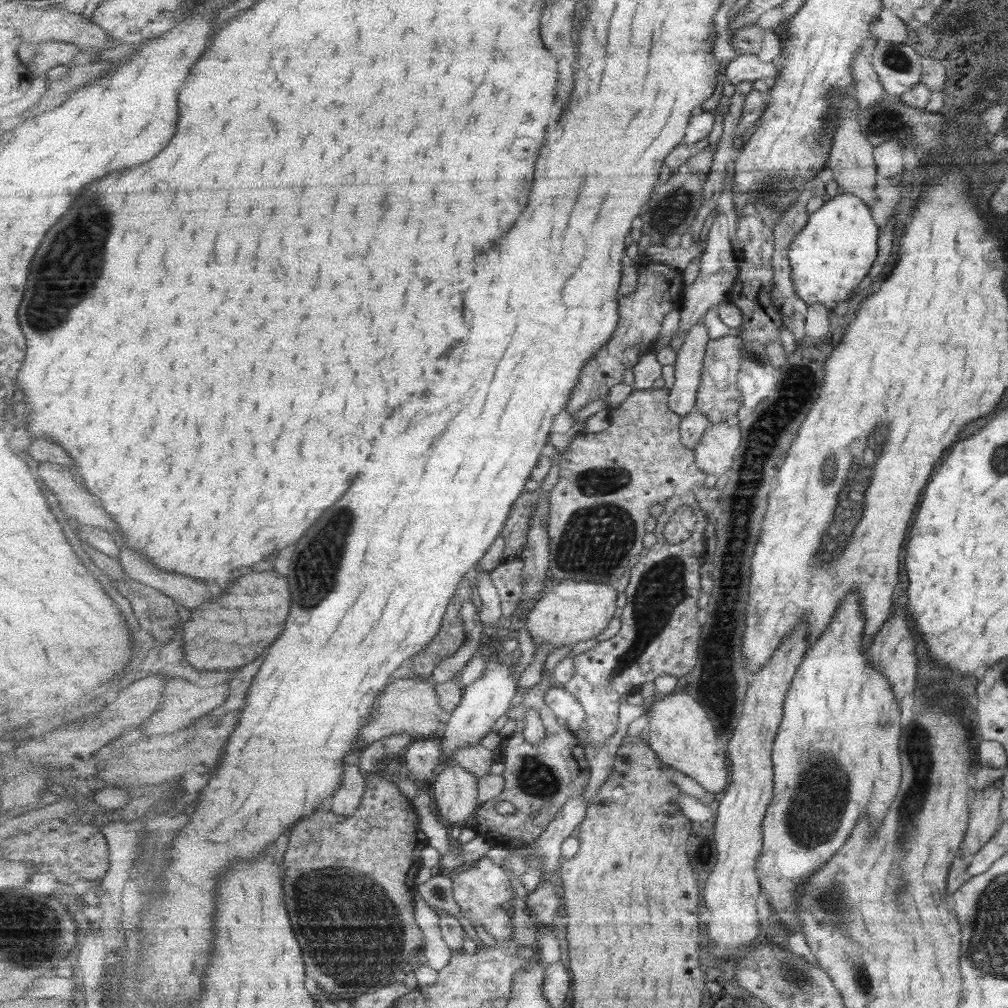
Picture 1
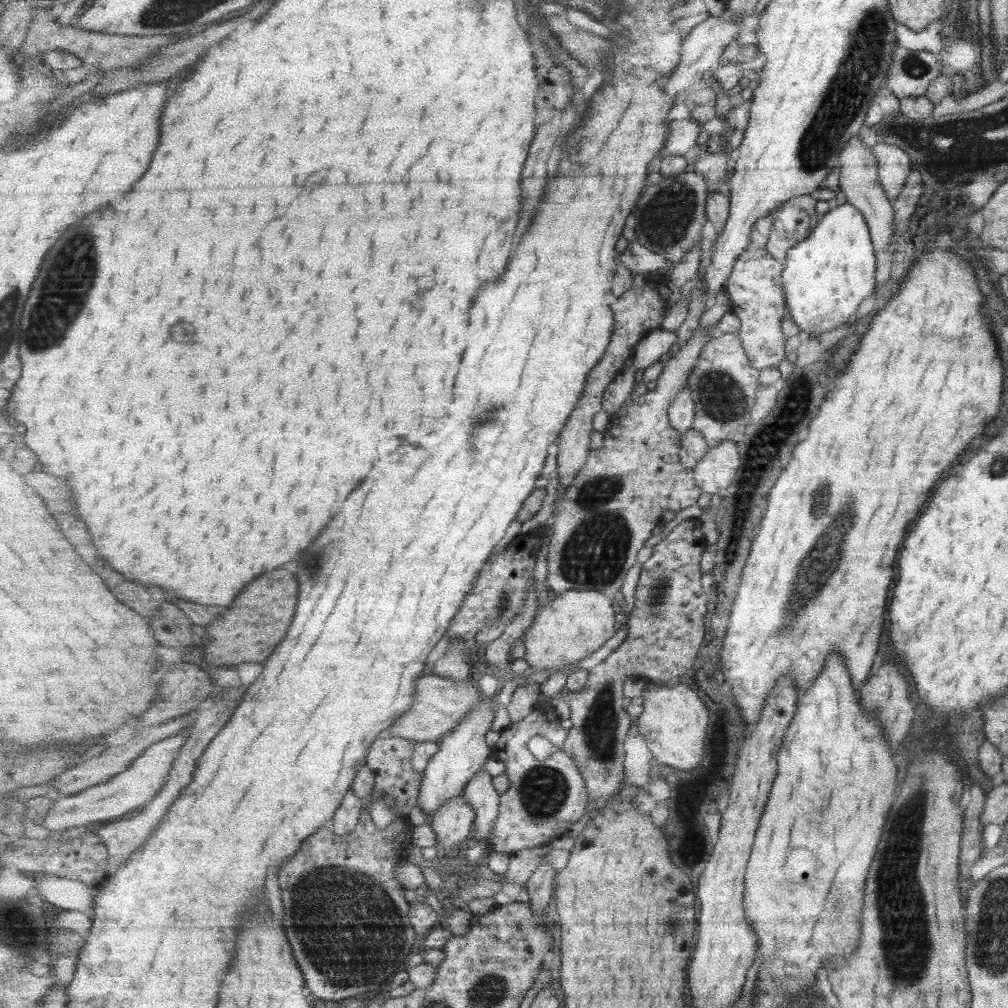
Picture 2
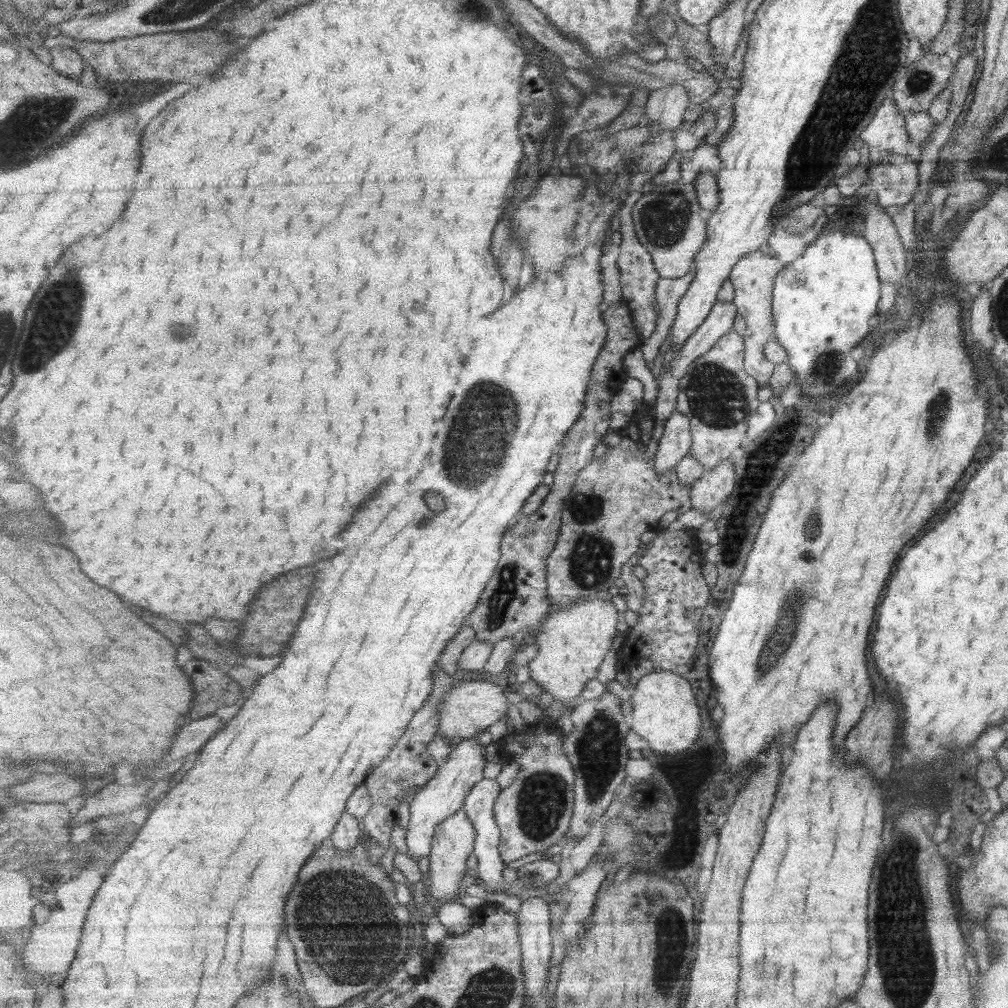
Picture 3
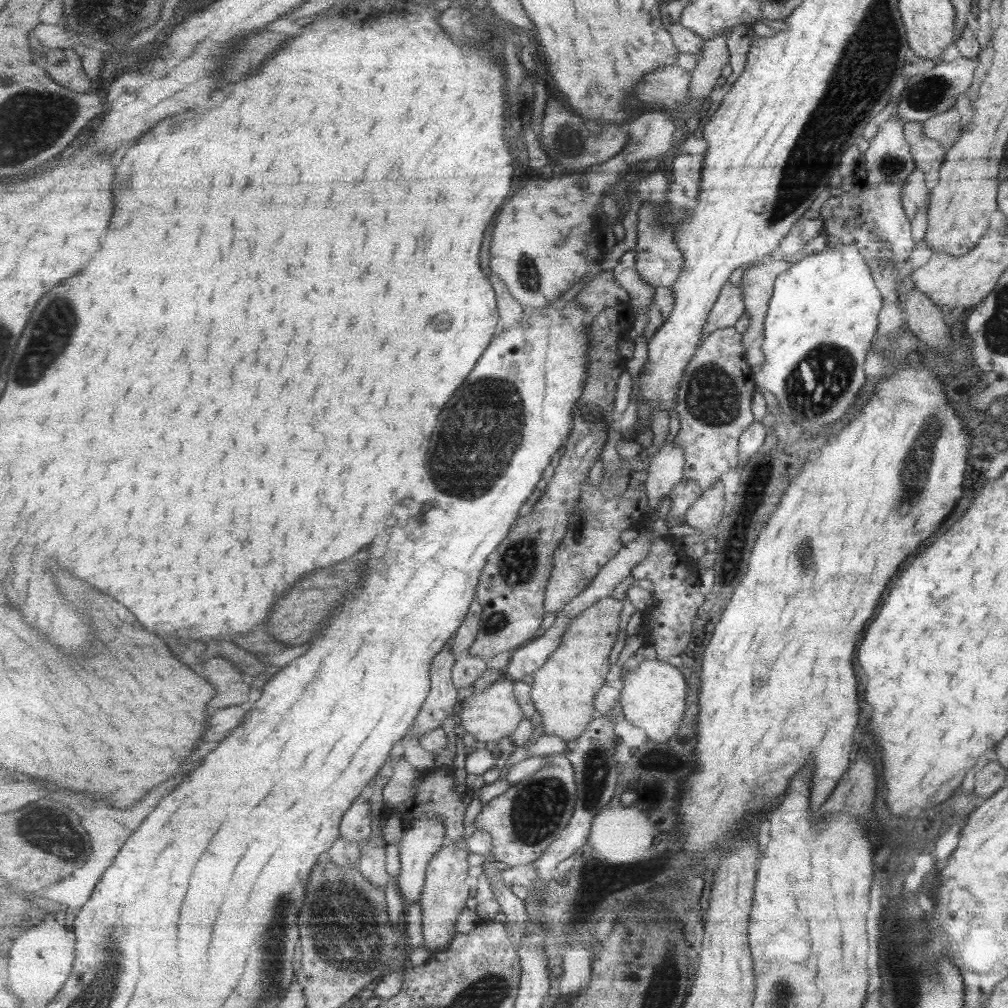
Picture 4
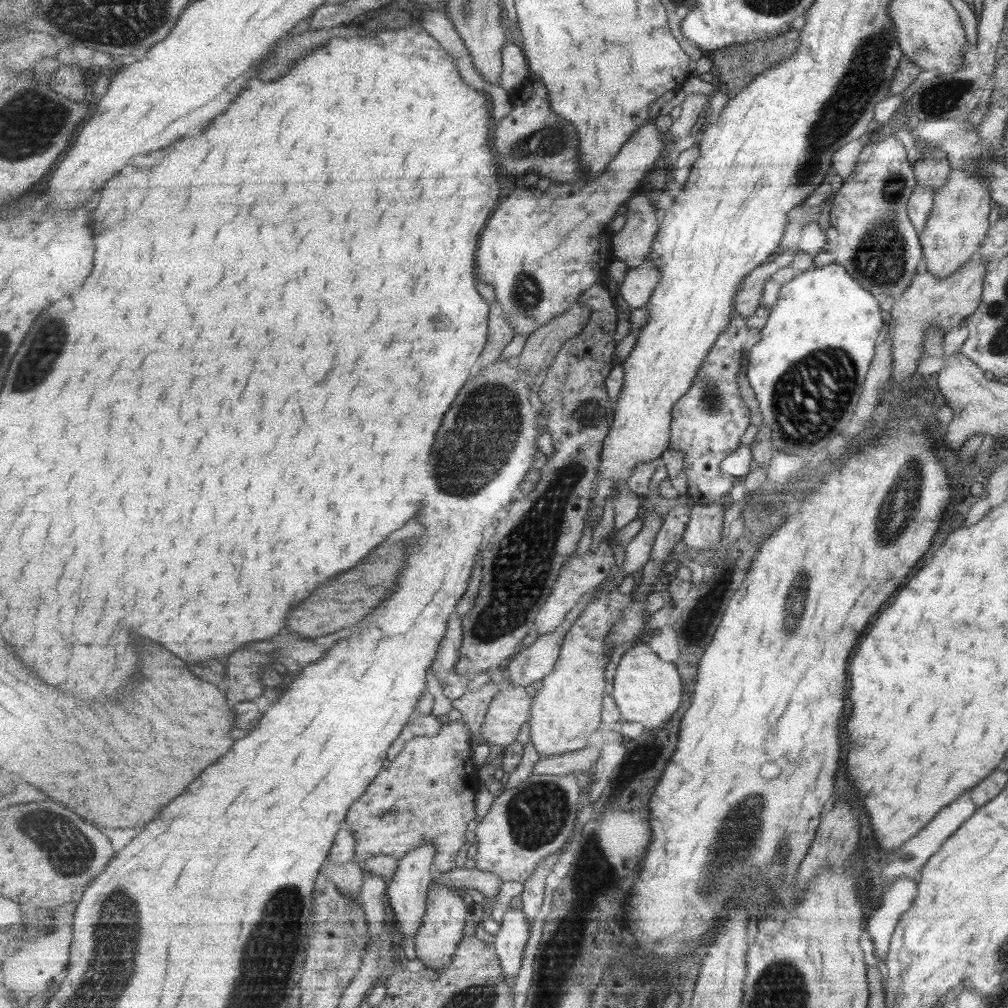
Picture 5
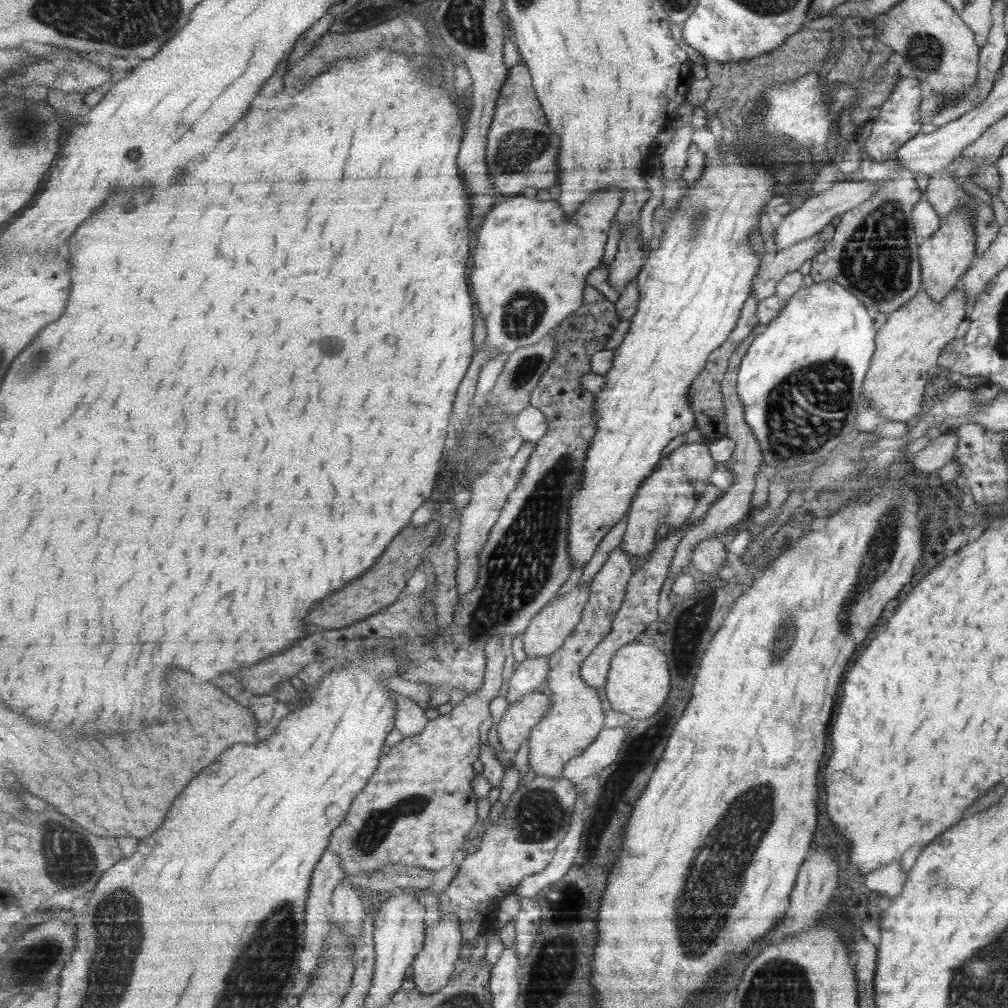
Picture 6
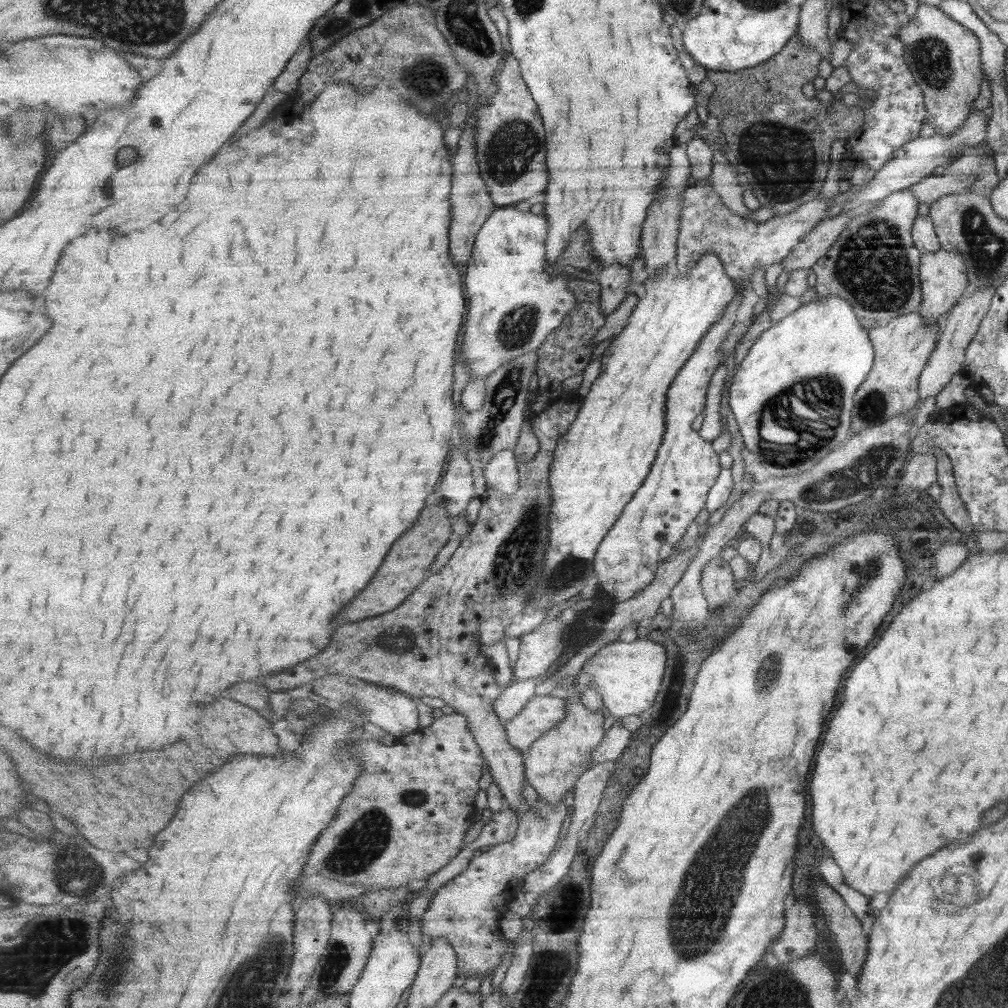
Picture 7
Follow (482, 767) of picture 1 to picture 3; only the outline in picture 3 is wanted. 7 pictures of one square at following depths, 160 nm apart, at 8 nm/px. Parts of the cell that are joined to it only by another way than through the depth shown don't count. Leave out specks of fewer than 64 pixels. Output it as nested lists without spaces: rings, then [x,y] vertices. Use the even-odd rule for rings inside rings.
[[[484,778],[474,786],[474,789],[469,793],[463,806],[471,822],[474,822],[474,827],[477,832],[477,839],[474,844],[474,855],[478,860],[477,876],[480,877],[484,884],[496,891],[503,891],[503,870],[505,870],[506,864],[500,853],[502,832],[500,826],[497,824],[494,811],[502,789],[502,786],[497,782],[496,778]]]

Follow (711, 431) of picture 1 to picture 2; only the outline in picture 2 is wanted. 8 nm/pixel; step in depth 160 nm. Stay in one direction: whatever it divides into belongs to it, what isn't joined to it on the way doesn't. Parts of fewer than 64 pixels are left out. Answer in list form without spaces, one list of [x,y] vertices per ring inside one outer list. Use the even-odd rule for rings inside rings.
[[[727,439],[715,448],[710,448],[703,460],[694,468],[696,482],[702,492],[711,494],[727,490],[735,480],[739,468],[739,450],[732,439]]]

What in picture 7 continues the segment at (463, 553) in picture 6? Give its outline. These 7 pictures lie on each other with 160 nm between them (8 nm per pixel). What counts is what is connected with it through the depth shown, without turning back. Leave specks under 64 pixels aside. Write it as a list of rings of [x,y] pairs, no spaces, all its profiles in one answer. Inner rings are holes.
[[[514,449],[498,452],[486,466],[484,477],[490,489],[499,491],[499,494],[511,496],[519,490],[520,474],[518,458]]]

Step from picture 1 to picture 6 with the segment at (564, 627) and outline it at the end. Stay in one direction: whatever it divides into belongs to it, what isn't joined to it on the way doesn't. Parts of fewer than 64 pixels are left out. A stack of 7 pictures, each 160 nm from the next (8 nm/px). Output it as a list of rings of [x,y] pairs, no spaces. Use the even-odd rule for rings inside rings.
[[[617,546],[609,554],[605,564],[594,576],[591,584],[591,598],[584,606],[581,622],[575,631],[567,637],[564,645],[549,658],[550,673],[548,688],[553,692],[550,696],[554,705],[541,722],[534,726],[530,734],[528,762],[538,776],[560,778],[566,764],[578,757],[591,743],[597,740],[606,727],[606,711],[603,710],[597,689],[589,686],[582,676],[582,664],[586,658],[611,633],[618,610],[626,600],[627,590],[633,574],[629,556]]]

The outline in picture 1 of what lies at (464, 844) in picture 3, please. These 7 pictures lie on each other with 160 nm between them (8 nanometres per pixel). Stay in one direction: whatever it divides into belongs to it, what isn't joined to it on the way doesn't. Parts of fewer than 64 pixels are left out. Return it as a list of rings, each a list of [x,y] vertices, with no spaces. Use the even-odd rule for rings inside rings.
[[[456,763],[440,767],[439,773],[435,776],[431,784],[431,792],[435,802],[436,812],[449,825],[464,826],[465,820],[477,812],[481,805],[480,796],[478,793],[478,782],[474,774],[467,770],[464,766],[459,766]]]

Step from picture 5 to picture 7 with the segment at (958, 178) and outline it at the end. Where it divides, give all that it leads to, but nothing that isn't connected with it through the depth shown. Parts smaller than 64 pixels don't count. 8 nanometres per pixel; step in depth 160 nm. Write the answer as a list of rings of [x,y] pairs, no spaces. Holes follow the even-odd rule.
[[[939,248],[933,252],[923,252],[918,260],[918,279],[920,284],[920,303],[916,312],[924,324],[935,324],[968,290],[962,256],[956,250]]]

